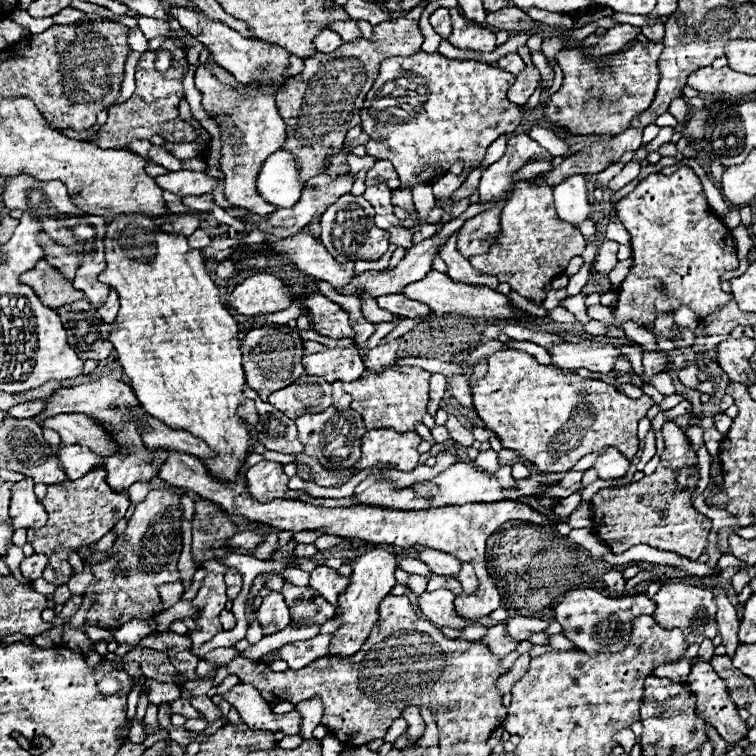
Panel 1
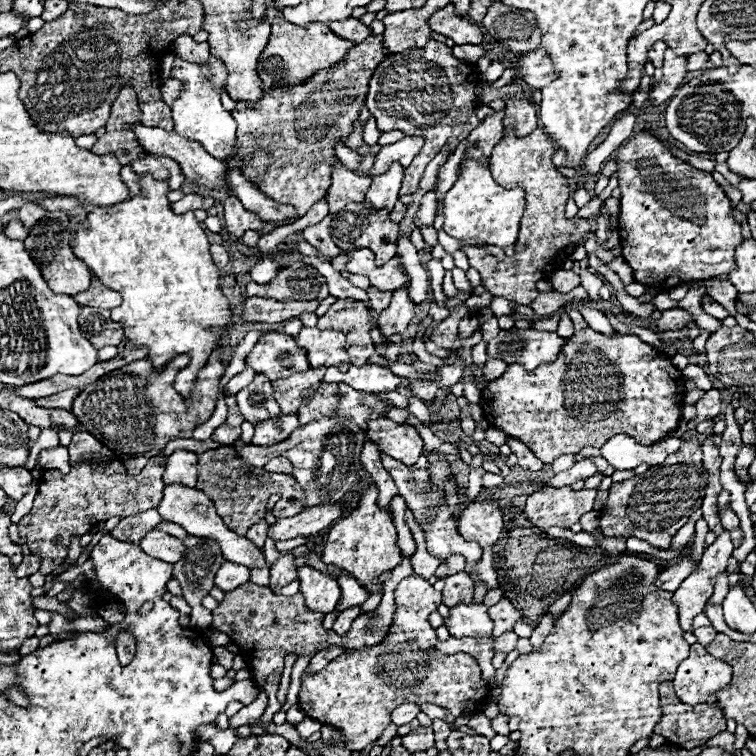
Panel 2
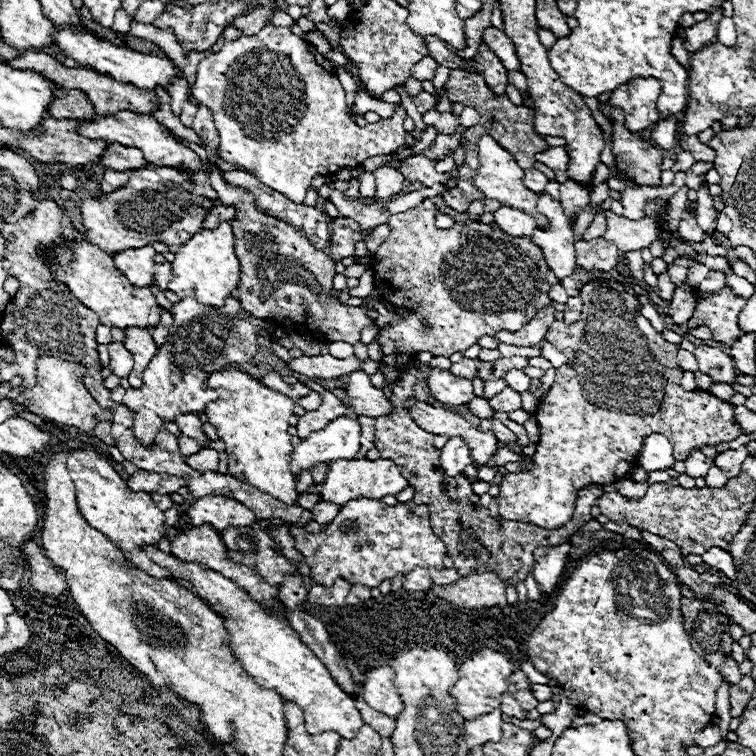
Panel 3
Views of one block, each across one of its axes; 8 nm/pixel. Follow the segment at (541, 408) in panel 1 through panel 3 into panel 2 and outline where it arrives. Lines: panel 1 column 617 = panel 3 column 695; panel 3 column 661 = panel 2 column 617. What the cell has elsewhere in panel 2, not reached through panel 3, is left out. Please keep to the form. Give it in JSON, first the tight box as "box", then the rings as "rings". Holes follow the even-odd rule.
{"box":[482,328,684,464],"rings":[[[584,328],[576,330],[574,336],[566,340],[554,362],[540,364],[534,372],[528,372],[522,364],[510,364],[498,380],[488,382],[482,390],[482,408],[484,418],[494,428],[518,438],[536,454],[536,458],[550,464],[558,456],[576,454],[586,446],[600,448],[616,434],[628,434],[640,444],[654,444],[666,438],[680,422],[684,390],[682,372],[672,364],[672,358],[642,342],[636,334],[608,336]]]}

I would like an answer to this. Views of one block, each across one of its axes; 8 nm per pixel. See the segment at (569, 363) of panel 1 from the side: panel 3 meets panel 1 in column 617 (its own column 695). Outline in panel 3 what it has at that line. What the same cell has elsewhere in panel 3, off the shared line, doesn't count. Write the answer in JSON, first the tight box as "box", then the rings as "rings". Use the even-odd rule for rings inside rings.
{"box":[694,344,736,384],"rings":[[[702,344],[702,346],[696,346],[694,356],[696,356],[700,372],[712,376],[714,382],[728,382],[728,384],[732,384],[736,370],[734,370],[734,362],[732,362],[732,358],[728,354],[724,354],[718,348]]]}

